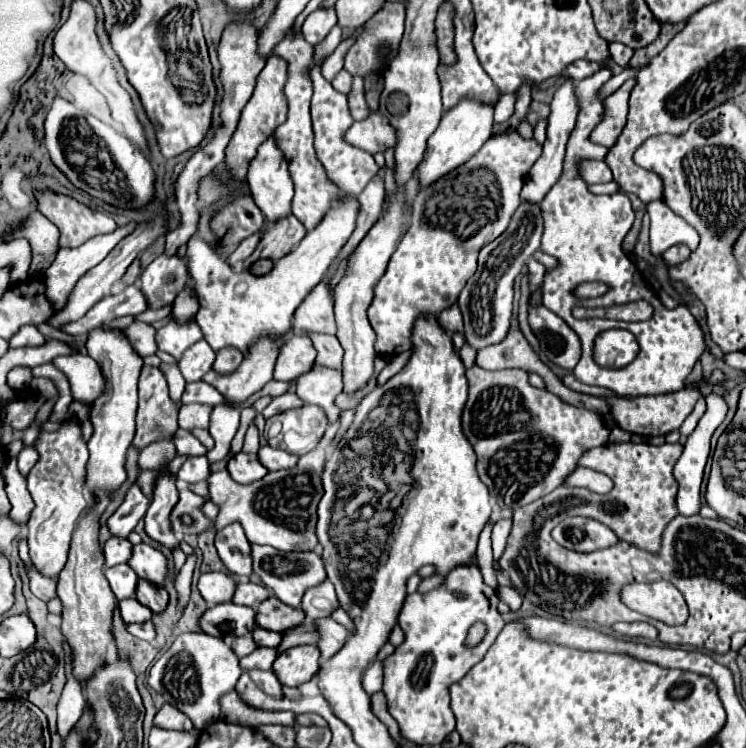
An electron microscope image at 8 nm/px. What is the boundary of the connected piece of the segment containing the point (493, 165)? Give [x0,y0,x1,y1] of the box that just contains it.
[368,132,542,356]

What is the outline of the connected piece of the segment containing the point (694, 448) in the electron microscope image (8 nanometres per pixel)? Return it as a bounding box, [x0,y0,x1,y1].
[674,394,726,516]

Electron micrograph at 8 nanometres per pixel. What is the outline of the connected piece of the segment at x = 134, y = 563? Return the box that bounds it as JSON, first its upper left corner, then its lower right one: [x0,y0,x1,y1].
[128,542,168,588]

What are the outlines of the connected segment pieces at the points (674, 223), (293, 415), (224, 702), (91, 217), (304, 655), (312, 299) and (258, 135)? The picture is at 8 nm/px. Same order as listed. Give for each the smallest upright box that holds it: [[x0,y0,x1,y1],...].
[[646,202,698,257],[264,404,328,456],[220,690,294,726],[38,192,116,248],[274,646,320,686],[292,282,336,334],[226,54,288,182]]

